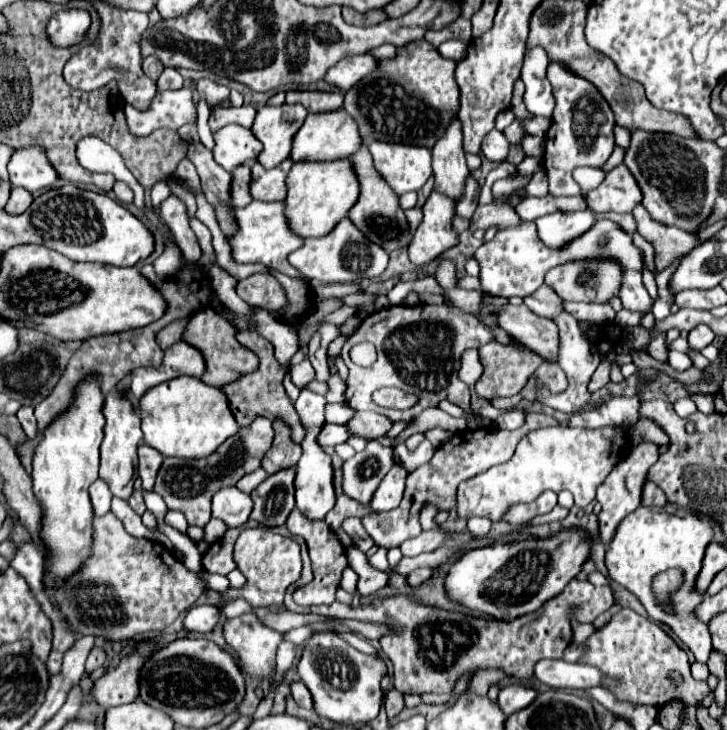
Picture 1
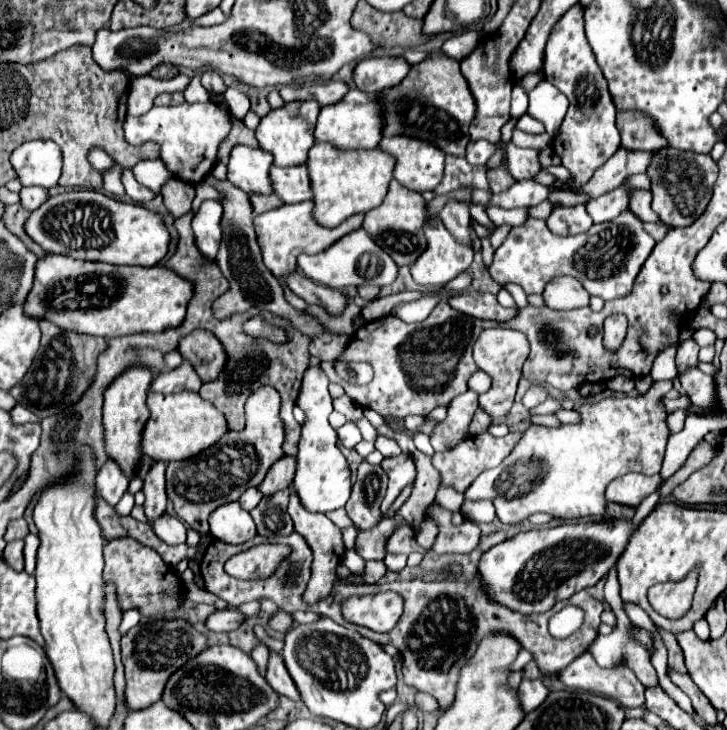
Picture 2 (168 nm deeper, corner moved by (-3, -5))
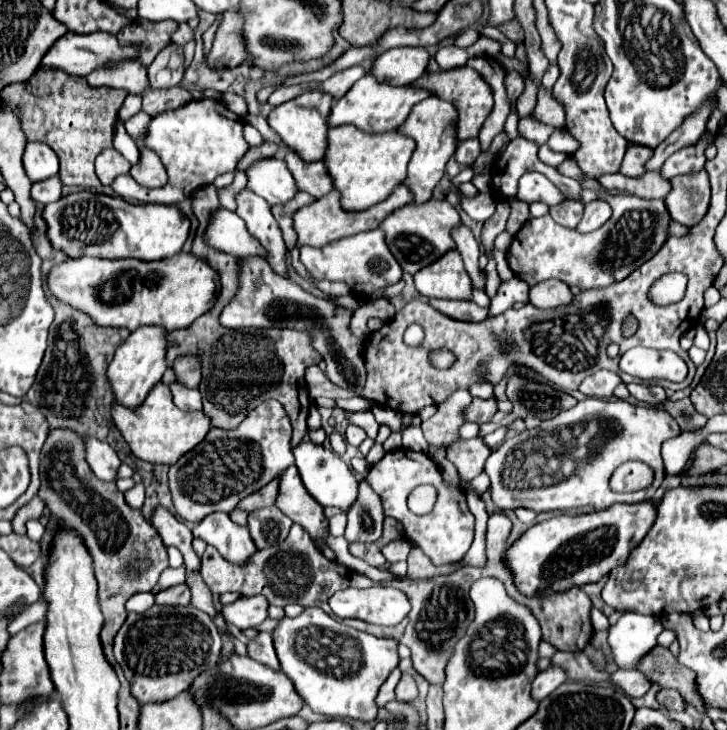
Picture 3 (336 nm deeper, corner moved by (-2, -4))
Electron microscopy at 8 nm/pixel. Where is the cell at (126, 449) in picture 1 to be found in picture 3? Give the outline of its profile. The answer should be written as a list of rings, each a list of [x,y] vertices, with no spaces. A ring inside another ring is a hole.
[[[139,327],[127,337],[127,341],[119,345],[113,361],[107,367],[107,381],[113,389],[113,397],[117,405],[123,405],[127,409],[141,407],[147,393],[161,381],[161,375],[167,365],[165,363],[165,349],[167,349],[165,335],[167,331],[161,327]]]

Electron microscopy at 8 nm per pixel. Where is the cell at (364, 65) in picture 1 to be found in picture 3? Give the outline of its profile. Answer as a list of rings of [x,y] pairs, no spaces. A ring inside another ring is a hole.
[[[399,47],[385,51],[371,63],[371,75],[381,83],[407,85],[427,67],[429,53],[423,47]]]

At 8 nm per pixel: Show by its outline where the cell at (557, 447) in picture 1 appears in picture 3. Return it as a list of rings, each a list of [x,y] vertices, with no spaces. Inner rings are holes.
[[[587,397],[579,401],[573,409],[561,411],[557,417],[543,421],[539,427],[523,431],[519,435],[507,437],[487,459],[485,473],[491,479],[489,491],[497,509],[533,509],[535,513],[543,511],[563,511],[563,509],[579,509],[591,507],[595,511],[603,511],[615,503],[639,503],[651,497],[647,495],[617,495],[609,489],[611,473],[625,461],[643,461],[655,471],[653,493],[659,489],[663,477],[663,461],[661,461],[661,443],[673,435],[679,435],[677,421],[663,407],[643,407],[631,405],[629,401],[607,401]],[[591,421],[599,423],[597,431],[597,451],[591,457],[575,459],[571,455],[571,447],[563,447],[569,443],[569,433],[575,427],[585,427]]]

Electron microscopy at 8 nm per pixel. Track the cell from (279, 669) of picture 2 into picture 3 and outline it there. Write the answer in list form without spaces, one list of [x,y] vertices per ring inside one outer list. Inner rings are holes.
[[[261,631],[259,637],[249,643],[247,651],[249,651],[251,659],[261,661],[263,665],[269,665],[275,671],[281,669],[281,665],[277,661],[277,655],[275,655],[275,649],[273,649],[273,637],[271,637],[271,633],[263,633]]]

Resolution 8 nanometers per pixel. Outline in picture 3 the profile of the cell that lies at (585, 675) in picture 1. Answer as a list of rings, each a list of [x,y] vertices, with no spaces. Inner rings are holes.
[[[615,671],[609,677],[609,683],[625,691],[629,697],[643,697],[651,687],[651,683],[641,671]]]

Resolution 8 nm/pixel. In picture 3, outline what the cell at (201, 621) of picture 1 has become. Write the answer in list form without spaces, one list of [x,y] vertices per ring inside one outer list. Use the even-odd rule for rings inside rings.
[[[257,595],[257,597],[241,597],[231,605],[223,607],[223,617],[227,623],[239,627],[239,629],[249,629],[257,627],[263,619],[267,619],[267,599]]]

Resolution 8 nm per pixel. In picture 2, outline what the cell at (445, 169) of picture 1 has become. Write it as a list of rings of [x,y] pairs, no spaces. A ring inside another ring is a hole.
[[[450,200],[444,210],[438,214],[442,224],[446,226],[446,230],[460,242],[466,246],[472,246],[472,238],[470,238],[470,212],[468,212],[468,202],[458,202],[458,200]]]

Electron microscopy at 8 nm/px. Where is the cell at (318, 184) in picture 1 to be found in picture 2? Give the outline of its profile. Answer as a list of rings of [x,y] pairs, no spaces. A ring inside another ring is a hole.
[[[316,142],[310,148],[308,162],[312,190],[314,190],[314,216],[326,228],[342,224],[346,218],[368,212],[384,200],[388,192],[388,184],[392,180],[392,172],[396,166],[396,158],[380,148],[372,150],[338,150],[332,144]]]

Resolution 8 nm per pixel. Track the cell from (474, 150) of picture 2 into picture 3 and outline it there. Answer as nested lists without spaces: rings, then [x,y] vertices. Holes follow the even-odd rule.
[[[467,139],[467,141],[463,141],[463,143],[457,145],[455,159],[457,159],[461,165],[469,167],[469,165],[479,157],[479,153],[481,153],[479,141],[477,141],[477,139]]]

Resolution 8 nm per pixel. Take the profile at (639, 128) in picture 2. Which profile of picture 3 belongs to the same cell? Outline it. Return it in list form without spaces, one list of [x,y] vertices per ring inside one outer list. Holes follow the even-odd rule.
[[[627,143],[627,153],[623,157],[621,173],[629,177],[637,177],[645,173],[645,161],[653,155],[651,147],[635,147],[635,143]]]

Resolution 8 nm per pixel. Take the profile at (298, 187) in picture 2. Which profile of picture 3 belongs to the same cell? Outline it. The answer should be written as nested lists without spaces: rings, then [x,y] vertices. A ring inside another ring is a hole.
[[[287,151],[285,163],[287,163],[287,167],[295,179],[297,191],[305,191],[317,199],[317,197],[327,195],[333,189],[331,177],[329,177],[323,161],[303,163],[293,151]]]

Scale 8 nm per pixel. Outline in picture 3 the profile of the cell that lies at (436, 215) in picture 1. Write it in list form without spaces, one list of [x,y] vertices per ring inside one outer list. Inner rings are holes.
[[[457,249],[423,267],[423,271],[417,271],[413,279],[417,291],[429,299],[471,299],[473,283]]]

